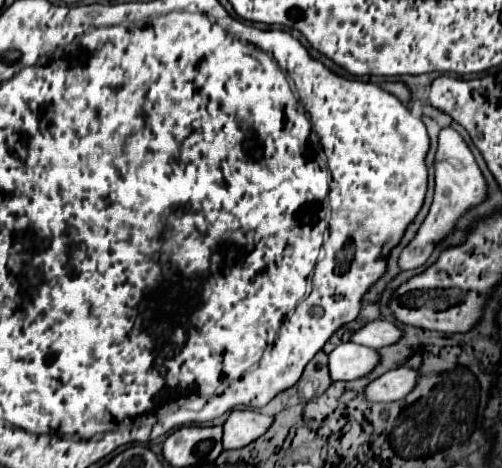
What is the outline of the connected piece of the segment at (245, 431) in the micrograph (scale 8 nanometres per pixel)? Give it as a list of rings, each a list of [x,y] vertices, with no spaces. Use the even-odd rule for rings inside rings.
[[[244,409],[244,411],[232,411],[228,421],[224,423],[224,449],[242,449],[248,443],[256,441],[258,437],[262,437],[270,425],[272,425],[274,417],[256,413],[252,409]]]

